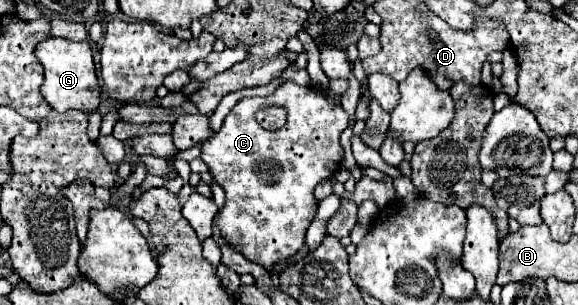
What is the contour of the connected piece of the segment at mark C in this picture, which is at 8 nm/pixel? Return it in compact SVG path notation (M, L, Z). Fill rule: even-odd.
M284 82L270 96L252 96L238 100L236 106L224 118L220 132L216 132L216 136L202 144L202 160L210 168L212 178L226 192L226 202L214 218L222 238L226 238L228 244L238 248L238 252L246 260L264 268L272 268L276 262L294 256L304 246L306 228L316 214L316 200L312 196L314 186L322 180L332 178L332 174L338 170L344 156L344 150L340 146L340 134L348 126L350 116L342 110L342 106L328 102L326 96L314 86L298 86L294 82ZM272 104L284 106L288 112L284 128L276 132L264 130L254 118L258 108Z

